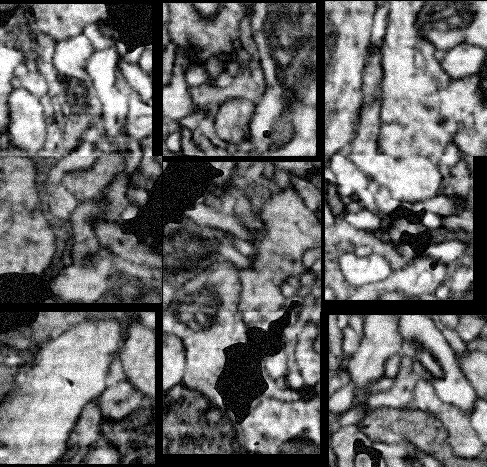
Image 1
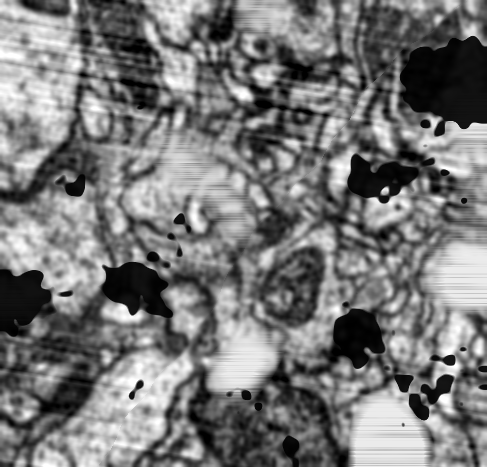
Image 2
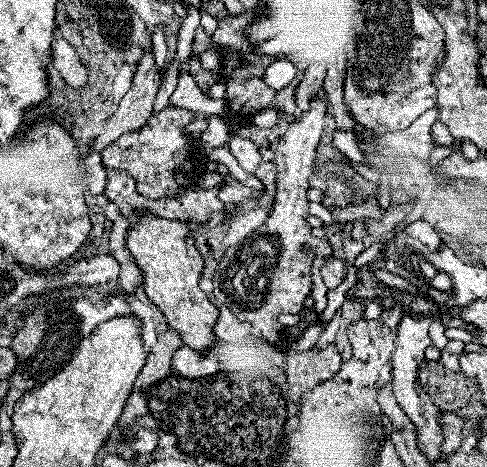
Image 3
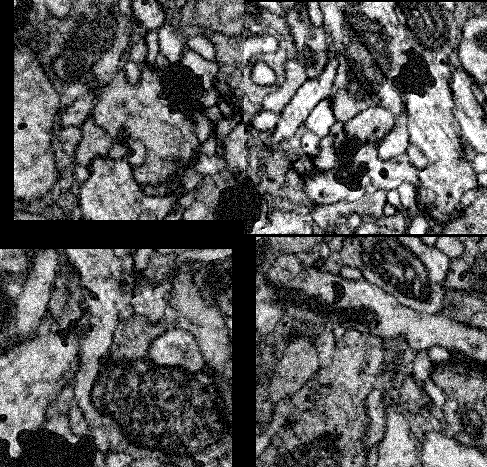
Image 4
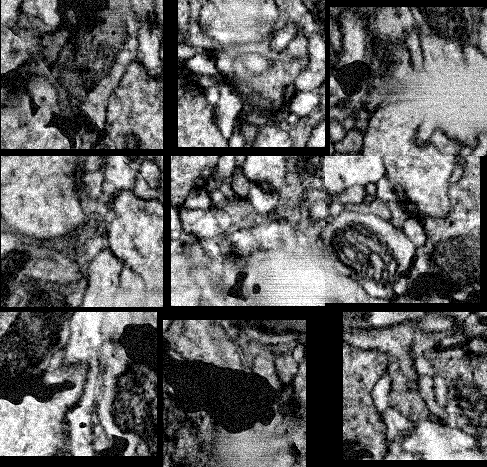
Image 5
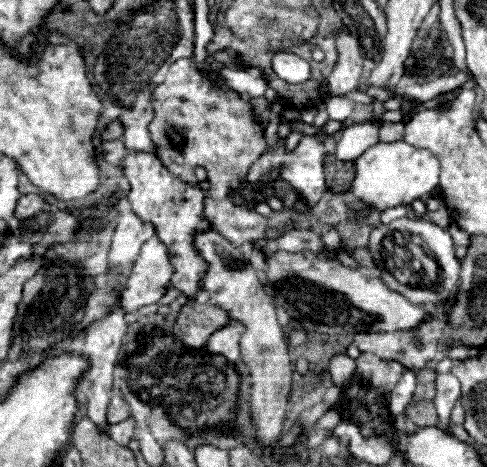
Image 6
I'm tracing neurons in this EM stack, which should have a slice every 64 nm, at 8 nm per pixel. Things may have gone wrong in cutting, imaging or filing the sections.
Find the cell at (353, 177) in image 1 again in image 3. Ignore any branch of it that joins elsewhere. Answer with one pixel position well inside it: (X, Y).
(441, 135)

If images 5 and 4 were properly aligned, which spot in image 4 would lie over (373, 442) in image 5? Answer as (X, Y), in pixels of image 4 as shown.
(368, 448)

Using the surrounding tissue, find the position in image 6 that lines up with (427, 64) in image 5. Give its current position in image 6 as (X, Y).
(472, 61)

